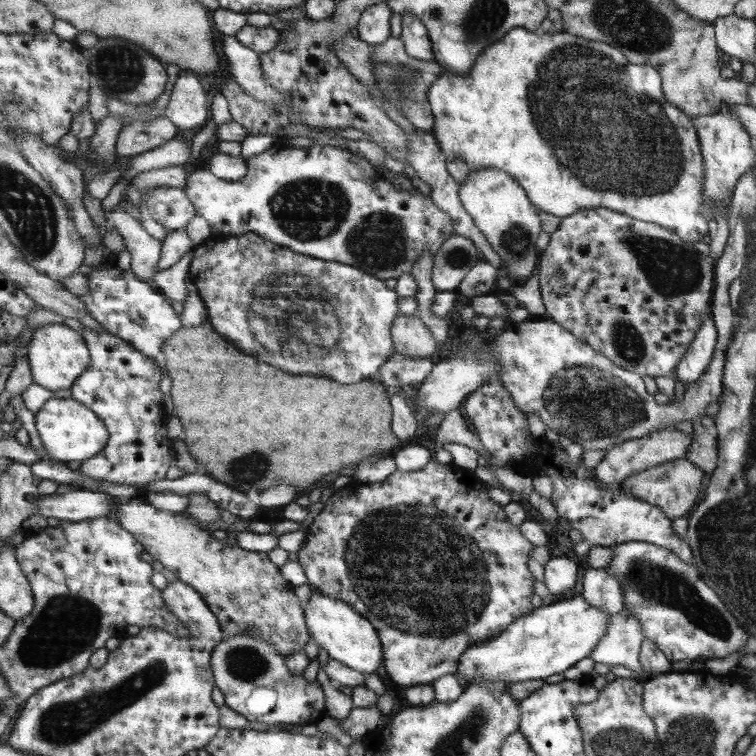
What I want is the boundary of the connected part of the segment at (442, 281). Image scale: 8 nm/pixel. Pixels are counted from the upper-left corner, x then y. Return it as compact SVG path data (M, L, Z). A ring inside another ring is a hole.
M454 234L433 258L432 282L438 291L458 289L469 271L480 261L473 239Z

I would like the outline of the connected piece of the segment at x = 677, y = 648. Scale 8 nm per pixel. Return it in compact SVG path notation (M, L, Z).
M624 542L612 548L614 557L606 569L622 585L625 607L623 611L629 612L641 621L644 638L653 640L670 662L696 660L700 656L706 657L706 660L725 658L728 654L740 650L748 642L749 634L746 629L740 626L738 620L726 609L718 594L702 580L696 566L653 543Z

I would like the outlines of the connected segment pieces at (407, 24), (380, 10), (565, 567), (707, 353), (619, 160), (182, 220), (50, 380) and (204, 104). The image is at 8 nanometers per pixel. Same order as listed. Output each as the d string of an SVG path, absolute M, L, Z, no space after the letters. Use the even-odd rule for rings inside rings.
M412 13L402 14L402 33L400 40L405 44L406 53L414 59L424 62L436 62L433 42L425 24Z
M387 2L370 6L361 17L361 25L357 26L358 37L370 46L382 44L391 37L390 18L392 10Z
M552 557L544 568L544 584L550 591L550 599L561 592L572 590L578 582L578 566L568 557Z
M712 318L706 319L705 324L698 330L697 338L690 345L689 352L682 357L677 371L673 374L683 382L684 386L694 383L708 370L708 365L714 356L714 349L718 342L718 334L715 322Z
M524 27L511 29L509 32L510 34L506 34L506 38L502 38L502 42L496 42L494 46L490 46L490 50L485 49L485 53L481 55L482 58L477 58L475 61L478 66L474 66L468 76L444 71L431 80L427 100L436 116L436 125L433 127L432 134L435 135L446 160L462 157L468 163L470 170L490 167L505 170L506 173L513 175L525 189L531 203L534 203L542 211L560 218L569 217L582 209L606 208L619 211L639 221L658 223L658 226L676 232L686 242L702 241L702 236L708 234L709 222L700 214L702 196L704 196L705 190L705 164L700 136L697 135L696 127L689 115L680 110L678 106L674 106L665 97L661 73L651 65L636 66L636 64L630 64L620 50L614 50L614 46L602 44L602 42L592 42L590 39L577 35L563 32L533 33L525 30ZM614 110L620 112L622 120L614 120ZM602 116L606 116L606 118L610 116L610 120L614 122L614 128L608 128L606 138L604 138L604 132L602 134L598 132Z
M156 186L147 192L146 202L152 219L167 228L169 232L186 228L197 215L192 201L181 188Z
M66 323L51 324L38 329L28 354L35 382L54 392L74 388L76 381L93 364L93 354L85 335L70 328Z
M182 71L170 85L170 101L166 109L168 117L183 134L191 136L204 128L208 120L208 96L202 82L190 71Z

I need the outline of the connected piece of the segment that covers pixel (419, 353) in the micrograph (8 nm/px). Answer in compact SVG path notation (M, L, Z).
M416 314L398 317L393 324L392 336L398 354L429 358L432 354L437 354L439 348L429 327Z

